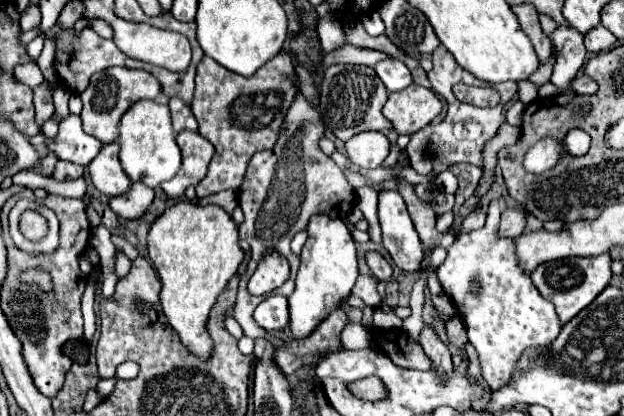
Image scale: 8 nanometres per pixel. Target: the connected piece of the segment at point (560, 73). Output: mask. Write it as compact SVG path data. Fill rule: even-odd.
M558 27L554 33L548 35L548 39L556 51L556 63L550 81L556 87L568 91L570 81L576 77L586 57L582 35L572 27Z

